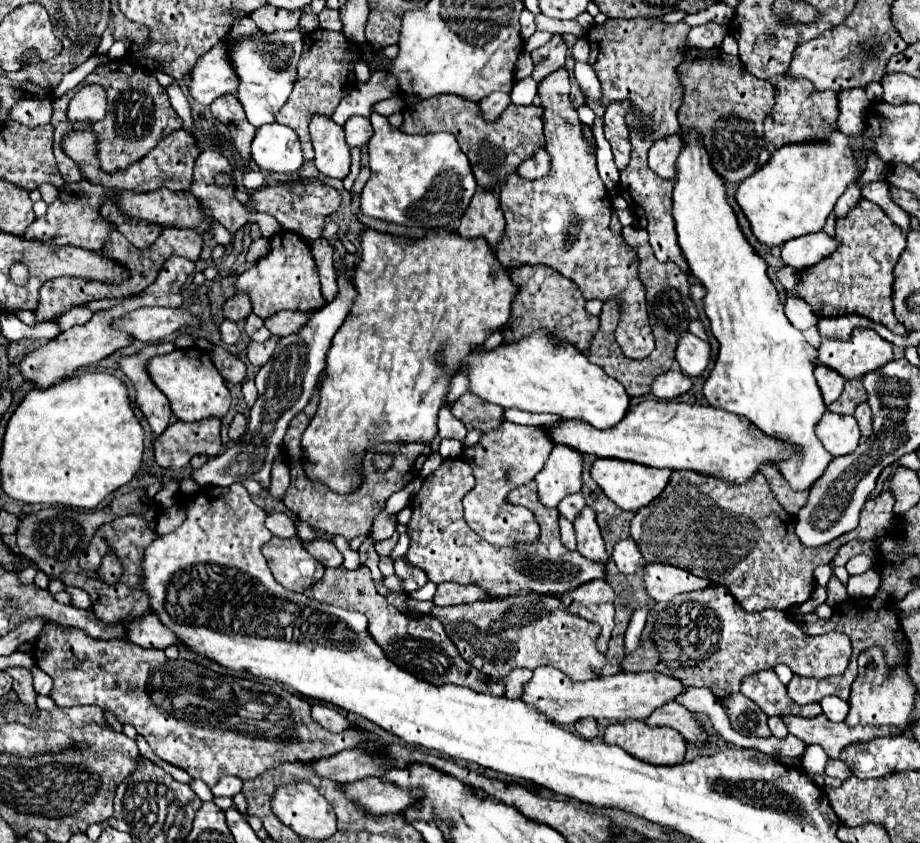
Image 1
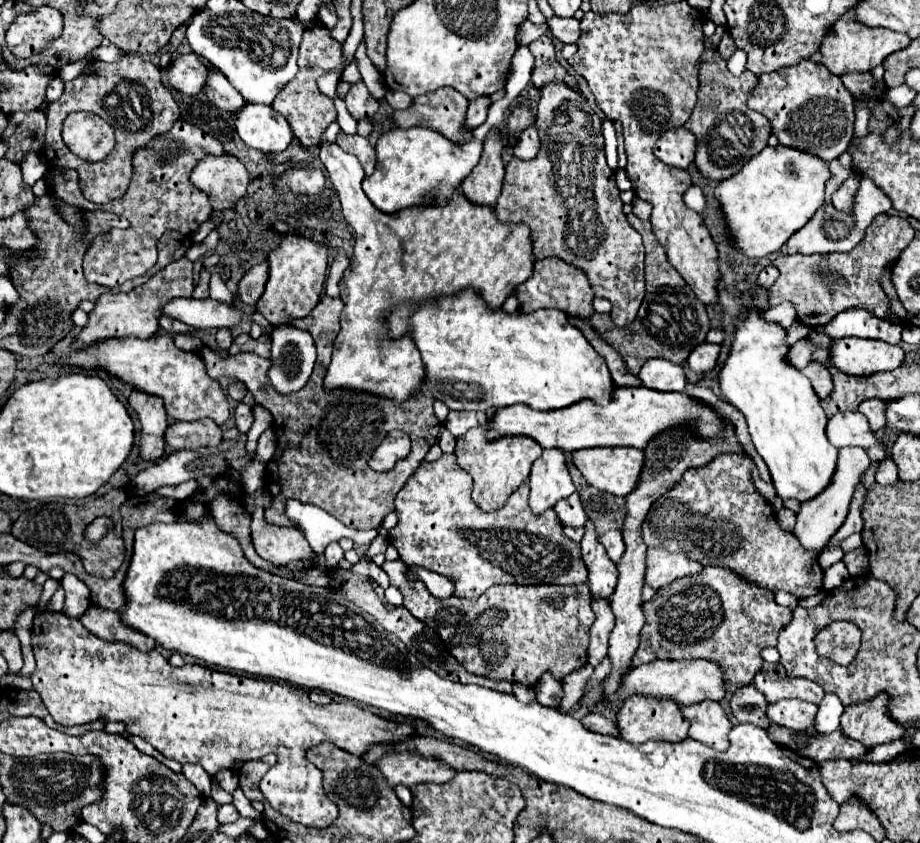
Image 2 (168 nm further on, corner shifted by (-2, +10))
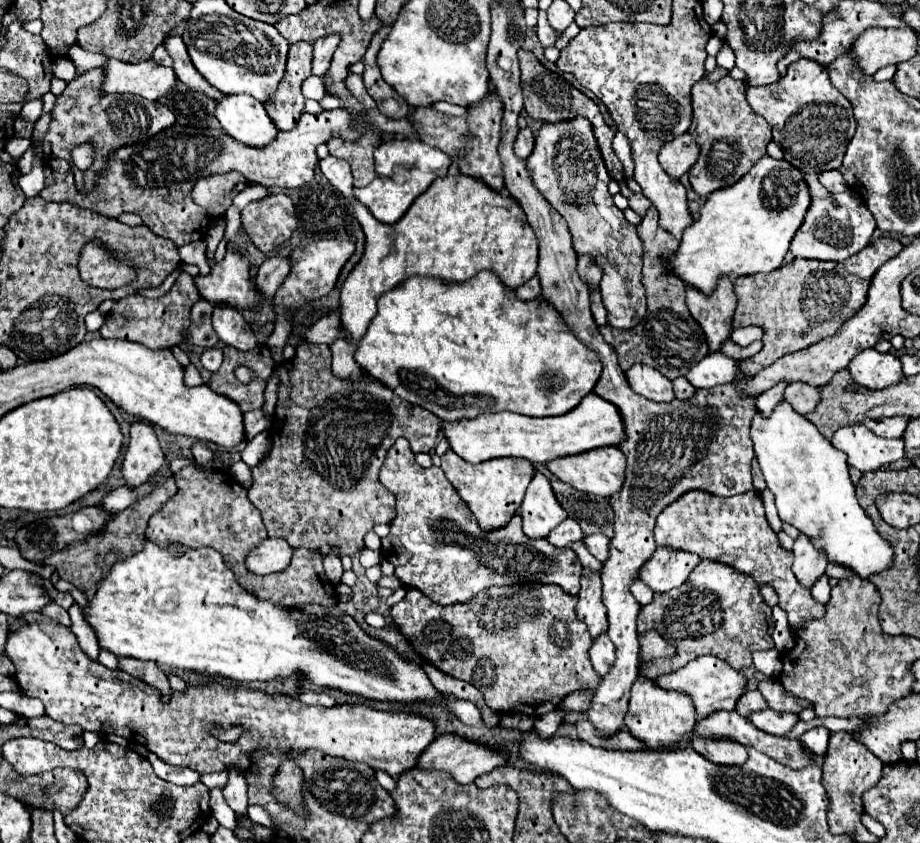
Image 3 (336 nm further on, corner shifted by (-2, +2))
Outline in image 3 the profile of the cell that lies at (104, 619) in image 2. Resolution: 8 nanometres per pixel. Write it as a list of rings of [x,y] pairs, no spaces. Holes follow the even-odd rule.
[[[118,658],[120,660],[120,670],[128,672],[136,680],[146,682],[148,686],[156,688],[160,692],[162,702],[168,702],[172,698],[172,688],[166,678],[166,674],[154,664],[154,662],[136,662],[134,658]]]

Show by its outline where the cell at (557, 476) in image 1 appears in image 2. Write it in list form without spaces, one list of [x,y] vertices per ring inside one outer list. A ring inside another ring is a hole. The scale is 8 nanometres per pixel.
[[[560,448],[544,450],[530,472],[530,508],[540,514],[552,508],[560,498],[570,496],[576,486],[566,466],[566,454]]]

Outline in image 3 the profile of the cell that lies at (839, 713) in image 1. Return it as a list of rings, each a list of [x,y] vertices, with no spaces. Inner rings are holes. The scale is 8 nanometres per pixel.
[[[812,728],[800,738],[800,744],[806,752],[810,752],[814,758],[818,758],[818,756],[826,754],[828,738],[830,738],[830,732],[826,728]]]

